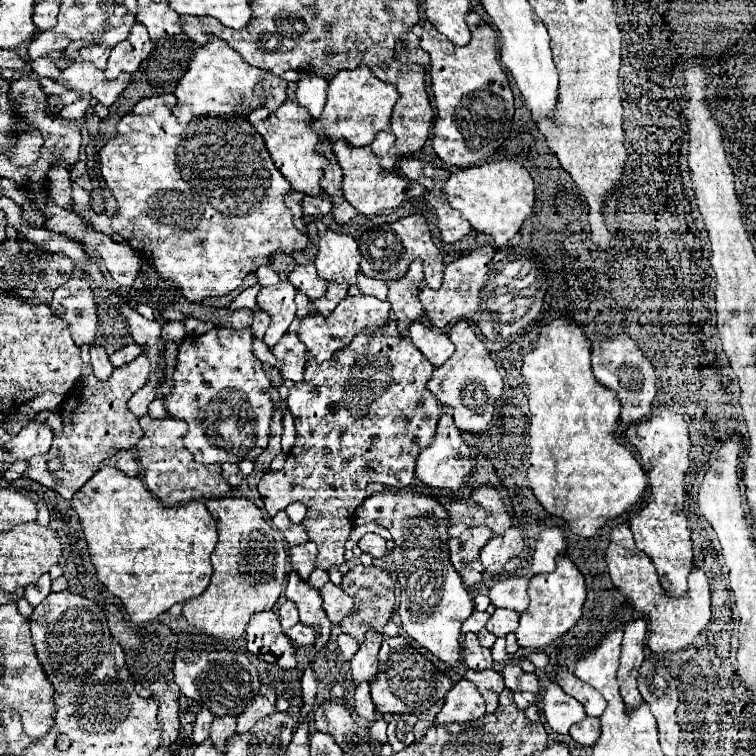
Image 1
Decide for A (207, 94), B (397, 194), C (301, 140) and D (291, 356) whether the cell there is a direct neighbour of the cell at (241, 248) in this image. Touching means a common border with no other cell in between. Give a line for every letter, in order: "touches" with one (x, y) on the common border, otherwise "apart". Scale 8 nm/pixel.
A: touches (174, 115)
B: apart
C: touches (271, 156)
D: apart

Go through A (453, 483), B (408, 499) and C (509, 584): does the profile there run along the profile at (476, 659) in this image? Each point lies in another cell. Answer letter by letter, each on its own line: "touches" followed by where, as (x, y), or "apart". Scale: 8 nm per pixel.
A: apart
B: touches (462, 648)
C: apart

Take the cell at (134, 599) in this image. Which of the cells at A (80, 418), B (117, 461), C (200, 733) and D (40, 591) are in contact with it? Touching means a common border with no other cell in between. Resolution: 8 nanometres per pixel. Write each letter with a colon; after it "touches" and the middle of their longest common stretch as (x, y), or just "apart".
A: touches (85, 482)
B: touches (121, 471)
C: apart
D: apart

